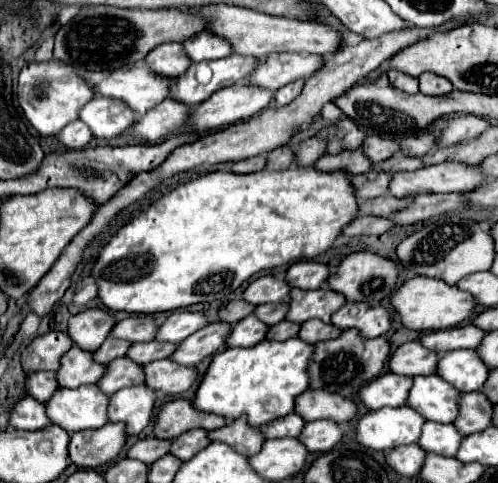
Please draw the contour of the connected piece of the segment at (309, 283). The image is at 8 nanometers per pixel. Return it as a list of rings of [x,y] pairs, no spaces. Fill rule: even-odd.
[[[299,261],[299,263],[293,263],[287,269],[285,281],[291,287],[299,287],[299,289],[307,291],[307,289],[319,289],[319,287],[323,287],[323,283],[327,281],[327,277],[329,277],[327,265],[315,263],[315,261]]]

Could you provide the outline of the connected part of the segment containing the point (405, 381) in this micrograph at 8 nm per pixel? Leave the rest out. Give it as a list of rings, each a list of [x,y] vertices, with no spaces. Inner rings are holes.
[[[383,373],[375,377],[371,383],[363,385],[357,395],[359,401],[367,409],[381,409],[381,407],[401,407],[407,401],[407,393],[411,389],[411,377]]]

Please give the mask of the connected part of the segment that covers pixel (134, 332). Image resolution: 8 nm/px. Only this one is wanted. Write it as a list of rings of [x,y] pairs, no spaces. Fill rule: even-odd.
[[[137,315],[115,323],[115,327],[111,329],[111,337],[127,339],[129,343],[141,343],[141,341],[153,341],[155,331],[157,331],[157,325],[153,317]]]

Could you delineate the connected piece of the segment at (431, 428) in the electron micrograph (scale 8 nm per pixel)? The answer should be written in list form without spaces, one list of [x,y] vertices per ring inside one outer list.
[[[427,421],[423,425],[423,433],[419,435],[417,445],[427,453],[453,457],[457,453],[457,449],[459,449],[461,439],[463,437],[457,433],[457,429],[453,425],[441,425],[441,423]]]

